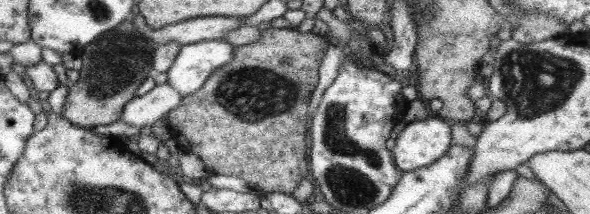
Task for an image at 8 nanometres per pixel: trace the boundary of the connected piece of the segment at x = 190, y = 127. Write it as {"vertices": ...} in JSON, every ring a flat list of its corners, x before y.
{"vertices":[[274,28,262,30,258,41,253,41,248,45,235,46,233,49,232,59,222,67,215,69,203,81,203,84,192,95,183,96,180,105,176,109,171,109,165,116,164,120,170,129,171,145,178,153,196,155,201,159,202,164,206,166,209,172,219,175,232,175,240,177,248,186,252,186,254,192,264,192,264,195,272,192,280,192,291,195,302,179,308,177,308,161,306,160,306,106,308,105,310,94,316,86,318,79,318,65,320,59,326,53,328,43,321,37,312,35,312,32,298,33,290,28]]}

